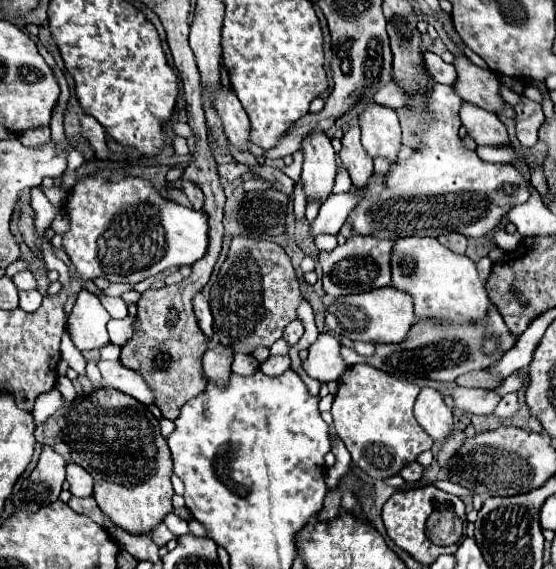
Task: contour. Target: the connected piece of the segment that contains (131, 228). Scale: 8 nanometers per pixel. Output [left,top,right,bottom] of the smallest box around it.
[60,172,208,304]

